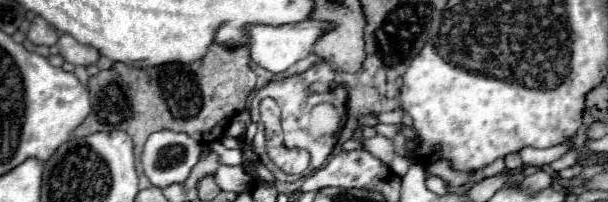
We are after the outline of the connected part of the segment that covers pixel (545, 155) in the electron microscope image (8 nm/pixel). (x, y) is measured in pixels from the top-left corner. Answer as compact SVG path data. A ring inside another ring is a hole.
M564 143L564 145L554 145L554 147L548 147L548 149L536 149L536 147L524 147L520 151L520 157L522 157L522 163L524 167L540 167L540 165L548 165L552 161L556 161L558 157L562 157L566 151L570 149L570 143Z

